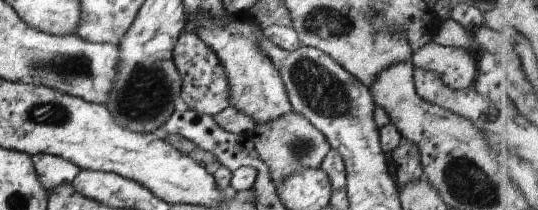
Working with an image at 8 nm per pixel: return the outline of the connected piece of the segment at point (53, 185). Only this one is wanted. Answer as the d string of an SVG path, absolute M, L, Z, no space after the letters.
M37 153L32 161L39 179L47 194L62 186L72 184L81 169L70 160L57 155Z

